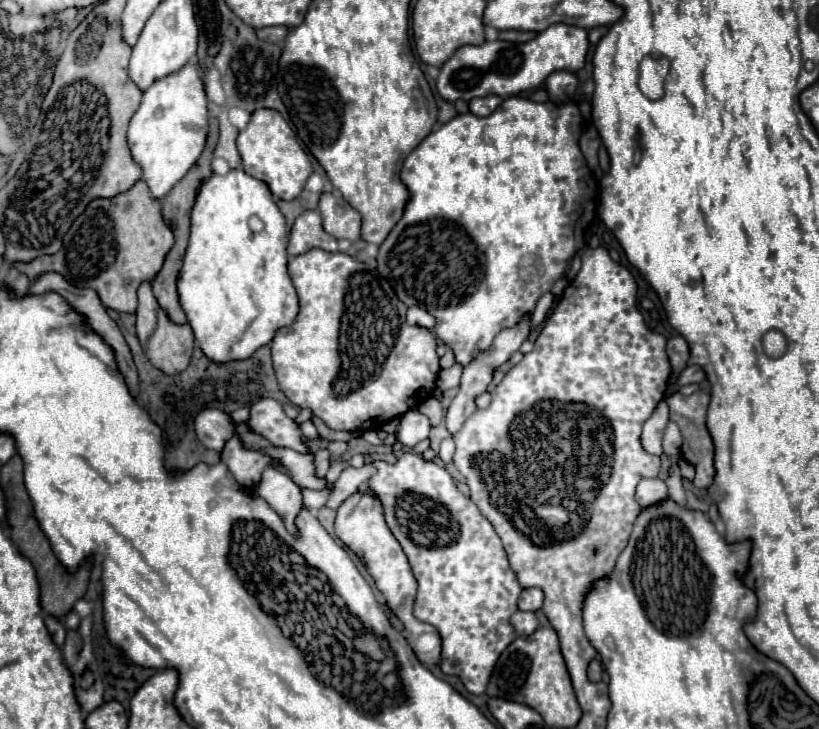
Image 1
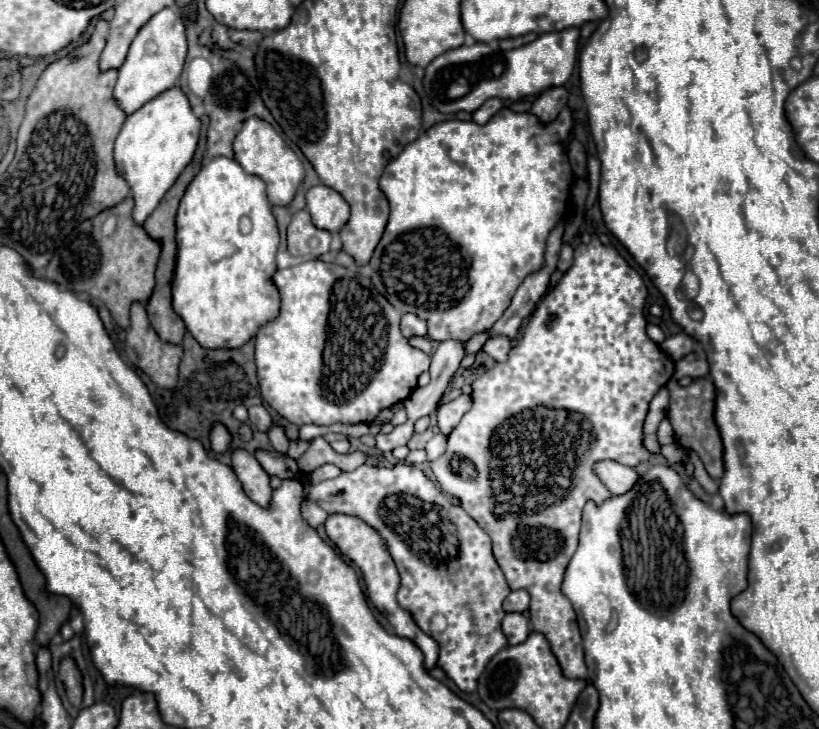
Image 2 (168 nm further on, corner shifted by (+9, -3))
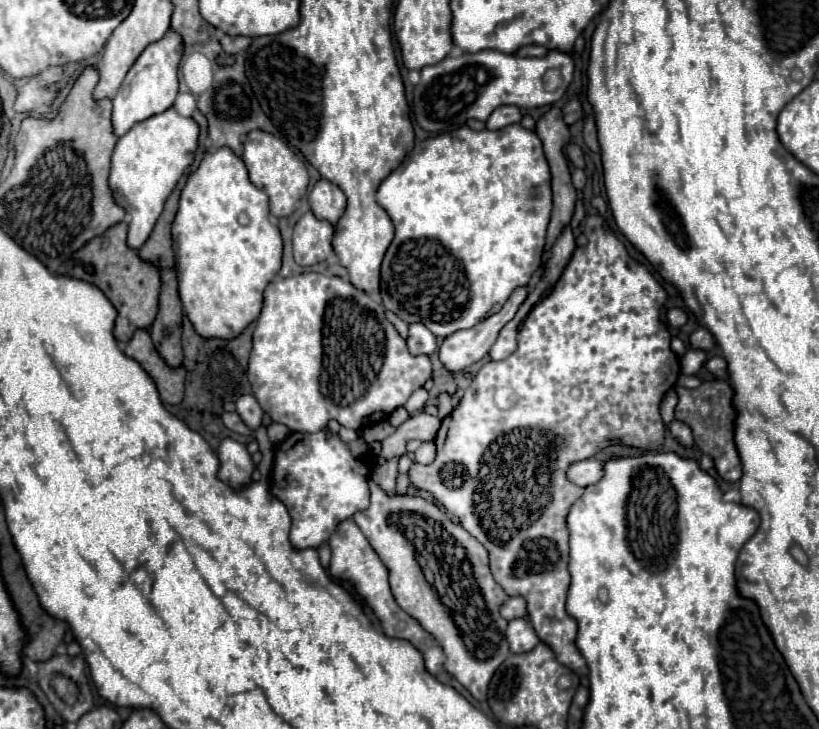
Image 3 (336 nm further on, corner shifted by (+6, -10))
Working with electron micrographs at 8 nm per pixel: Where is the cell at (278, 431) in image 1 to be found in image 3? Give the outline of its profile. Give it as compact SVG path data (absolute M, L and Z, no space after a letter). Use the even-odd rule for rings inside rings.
M243 394L235 400L235 406L237 406L237 414L241 416L241 420L251 428L251 430L257 430L261 426L261 418L263 418L263 410L259 406L259 402L249 396L249 394Z

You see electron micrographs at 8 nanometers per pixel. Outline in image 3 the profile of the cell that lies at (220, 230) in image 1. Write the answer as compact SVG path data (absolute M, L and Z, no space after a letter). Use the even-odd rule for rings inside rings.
M223 146L223 148L217 148L215 152L205 152L199 168L189 174L187 184L181 190L179 210L177 210L177 216L175 216L175 222L173 222L173 248L175 248L175 256L177 256L175 272L177 272L177 280L179 280L179 296L181 296L185 312L187 312L187 318L191 320L191 324L193 324L197 334L201 334L203 338L233 338L243 328L247 328L251 322L255 322L259 318L259 312L261 312L261 306L263 306L263 290L265 290L265 286L271 282L271 278L281 268L283 244L281 244L281 234L279 234L279 228L277 228L277 220L269 212L269 198L267 198L267 194L261 188L251 184L243 160L231 148ZM239 218L247 218L247 222L243 224Z

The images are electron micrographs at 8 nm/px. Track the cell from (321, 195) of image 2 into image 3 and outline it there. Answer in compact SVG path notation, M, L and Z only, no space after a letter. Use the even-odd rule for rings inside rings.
M319 178L309 192L309 206L317 218L335 224L345 210L345 194L337 184Z

